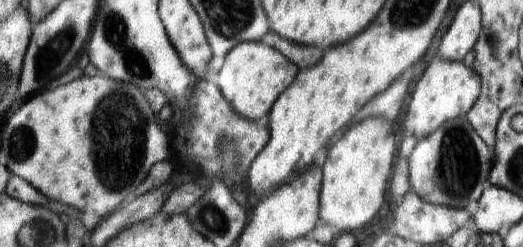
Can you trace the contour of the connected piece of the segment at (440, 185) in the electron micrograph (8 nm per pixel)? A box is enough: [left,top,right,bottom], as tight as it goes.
[408,117,491,209]

